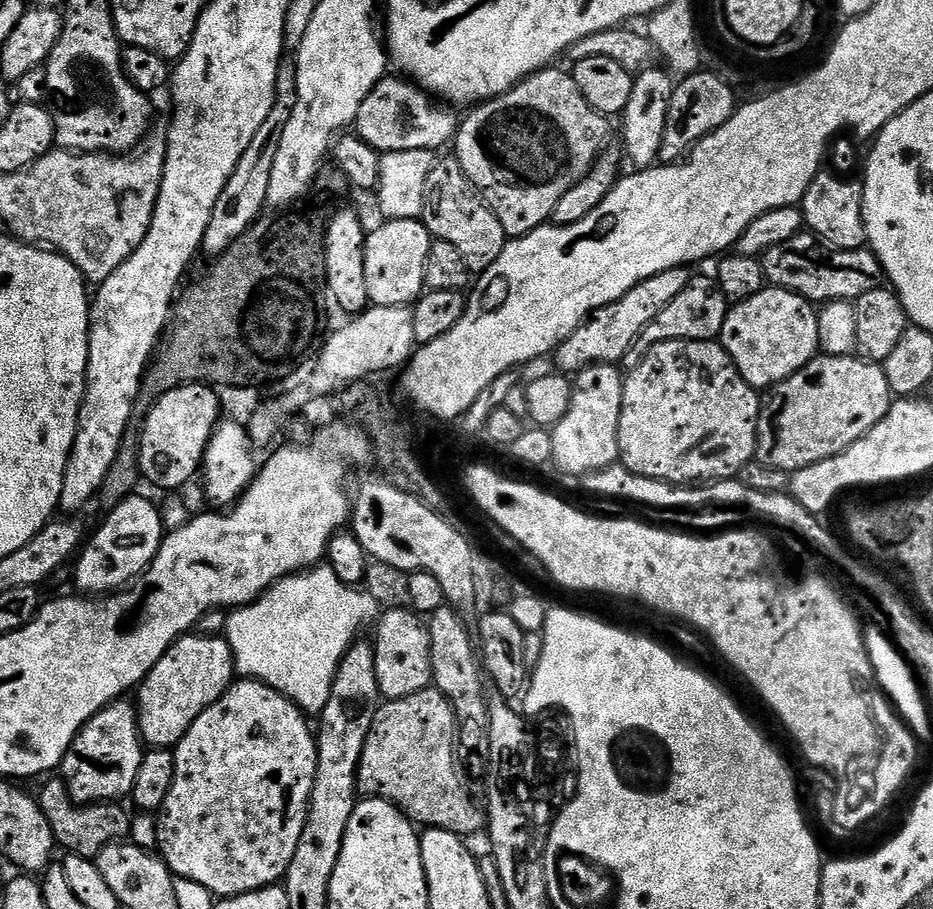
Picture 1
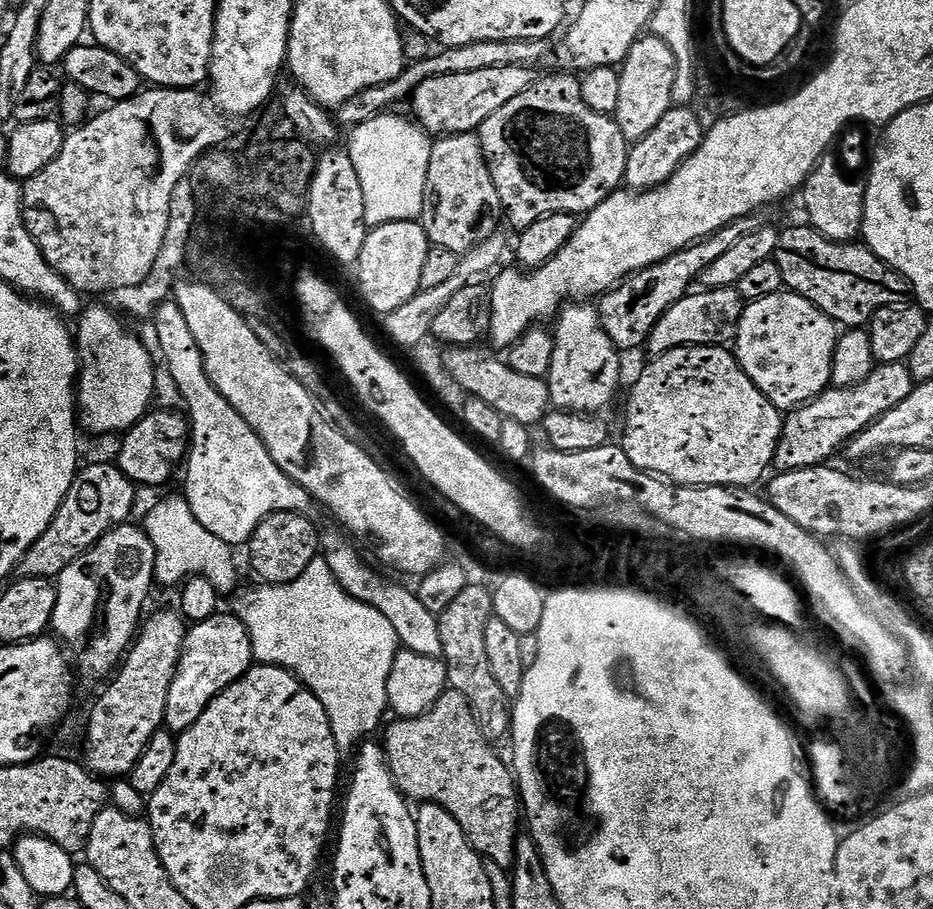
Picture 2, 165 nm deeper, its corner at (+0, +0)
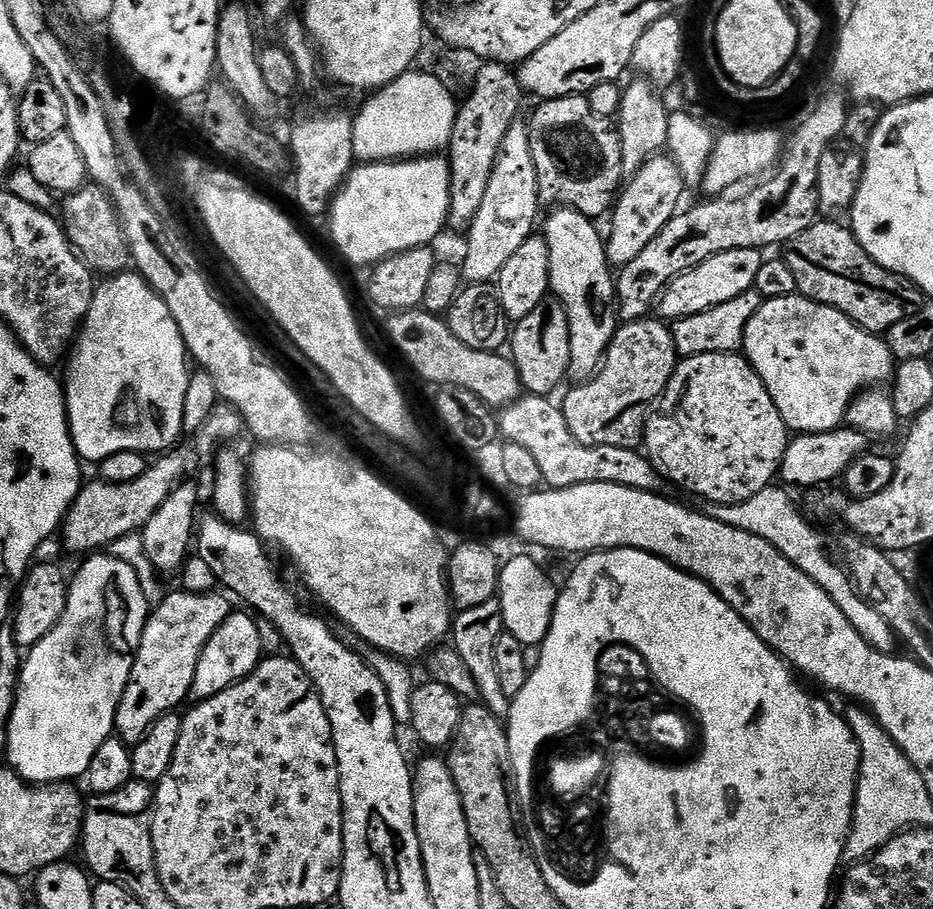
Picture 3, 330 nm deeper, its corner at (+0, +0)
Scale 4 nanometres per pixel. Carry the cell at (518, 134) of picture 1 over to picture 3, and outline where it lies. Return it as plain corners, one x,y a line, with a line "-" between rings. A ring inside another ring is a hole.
583,95
560,96
557,100
545,100
537,103
536,113
533,114
532,120
527,121
528,133
530,134
530,154
534,158
534,170
538,174
538,190
540,191
541,201
548,206
563,206
565,208
573,208
576,212
581,212
583,216
589,218
597,218
609,211
613,207
614,201
618,195
618,189
621,187
622,179
625,175
622,166
622,146
620,145
620,133
617,125
613,123
609,117
594,114
594,110
590,110
590,102

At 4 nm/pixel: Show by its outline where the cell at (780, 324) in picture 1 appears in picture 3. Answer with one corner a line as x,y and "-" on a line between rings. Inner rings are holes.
799,294
761,303
746,326
742,352
758,378
762,378
770,398
774,398
778,414
782,414
786,426
796,434
829,432
841,427
855,396
869,386
883,385
880,384
883,380
884,383
891,381
894,375
894,361
887,339
859,328
853,320
846,318
846,314

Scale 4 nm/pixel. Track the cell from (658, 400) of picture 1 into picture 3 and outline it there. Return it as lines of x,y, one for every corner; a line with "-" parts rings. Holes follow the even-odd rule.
715,352
683,357
654,410
644,421
643,451
669,485
677,484
700,500
716,504
746,502
777,479
790,430
774,406
762,378
743,355

